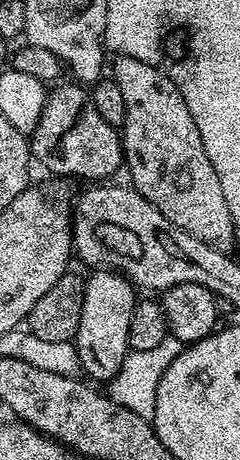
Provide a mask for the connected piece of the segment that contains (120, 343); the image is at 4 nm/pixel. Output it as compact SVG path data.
M94 270L89 275L80 312L80 326L72 343L78 350L81 371L86 371L85 375L91 381L109 382L113 380L130 352L128 326L132 326L136 289L125 276L113 270Z

